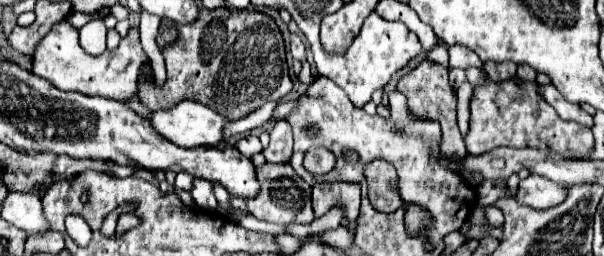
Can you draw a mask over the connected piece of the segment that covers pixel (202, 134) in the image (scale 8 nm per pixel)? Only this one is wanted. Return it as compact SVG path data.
M184 100L170 110L152 112L150 122L154 130L170 142L182 148L198 148L220 144L224 140L224 126L228 124L228 118L200 102Z

